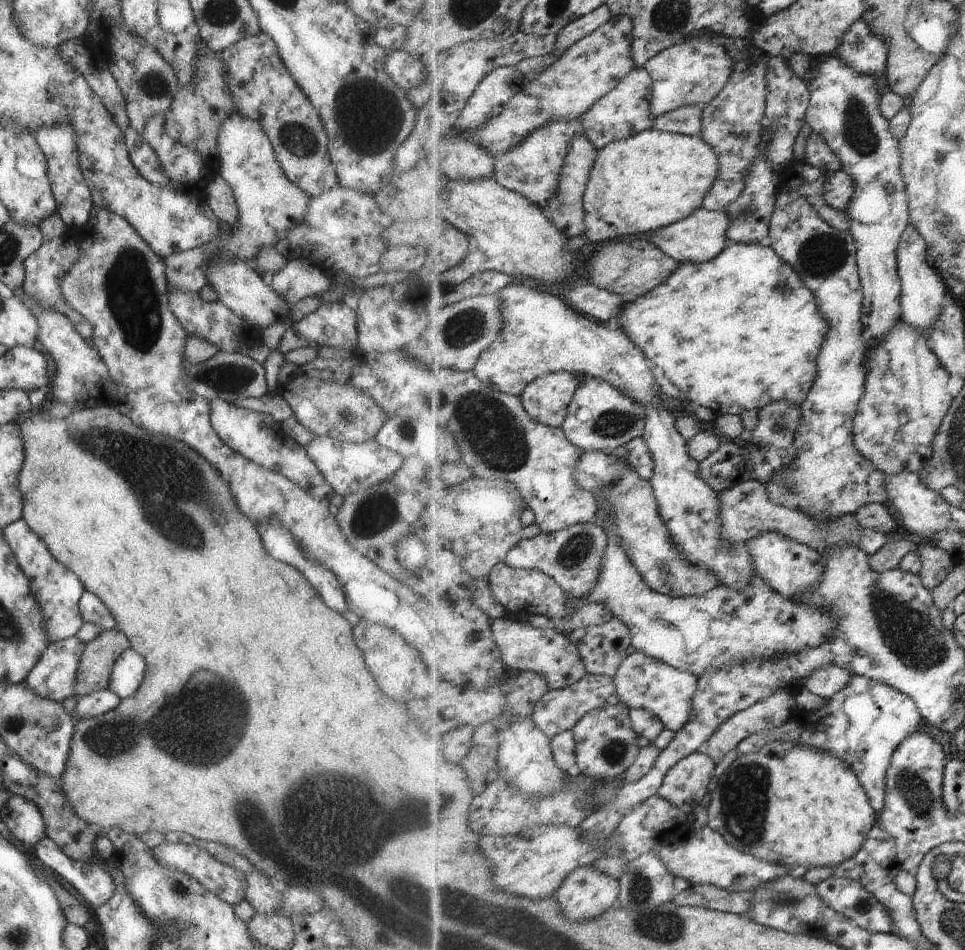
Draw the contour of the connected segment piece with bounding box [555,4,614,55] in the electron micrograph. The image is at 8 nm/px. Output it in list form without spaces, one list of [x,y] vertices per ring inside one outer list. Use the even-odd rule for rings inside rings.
[[[606,4],[565,26],[565,29],[559,32],[555,52],[563,55],[573,44],[577,44],[577,42],[580,42],[583,38],[589,36],[589,34],[596,32],[601,26],[607,24],[607,22],[610,22],[613,16],[612,10]]]

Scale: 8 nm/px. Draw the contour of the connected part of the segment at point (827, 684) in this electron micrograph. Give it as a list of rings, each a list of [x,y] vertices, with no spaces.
[[[829,664],[827,668],[821,668],[821,670],[813,672],[810,679],[805,680],[803,689],[821,696],[821,698],[831,699],[834,695],[841,692],[841,690],[847,688],[849,682],[853,682],[855,676],[857,674],[851,672],[851,670],[847,670],[847,668]]]

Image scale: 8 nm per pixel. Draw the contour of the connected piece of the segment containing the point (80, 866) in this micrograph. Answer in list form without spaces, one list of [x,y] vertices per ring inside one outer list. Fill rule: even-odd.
[[[48,837],[37,840],[34,853],[45,869],[51,871],[57,879],[63,878],[77,891],[83,906],[100,906],[113,894],[113,880],[104,864],[87,864],[67,858]]]

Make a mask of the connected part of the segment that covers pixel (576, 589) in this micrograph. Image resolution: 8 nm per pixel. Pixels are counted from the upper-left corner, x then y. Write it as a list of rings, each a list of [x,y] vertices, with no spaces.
[[[591,522],[555,532],[542,533],[535,538],[524,539],[516,548],[509,550],[509,555],[503,562],[515,569],[531,569],[547,574],[567,593],[568,598],[583,598],[589,594],[599,580],[601,562],[607,550],[607,534],[601,526]]]

